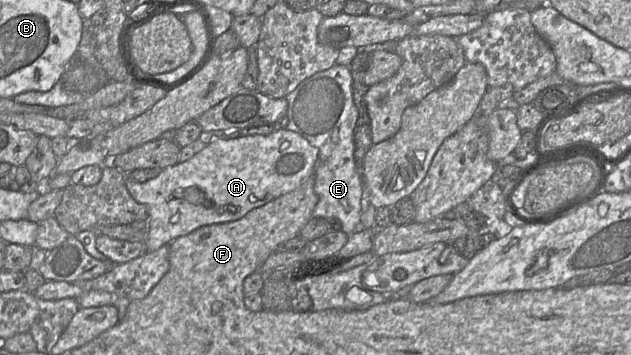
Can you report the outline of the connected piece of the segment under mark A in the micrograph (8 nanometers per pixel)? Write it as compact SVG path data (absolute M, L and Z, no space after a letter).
M278 129L268 135L213 140L188 161L166 167L158 176L144 183L127 177L125 184L128 192L148 210L148 230L144 242L146 251L158 250L200 227L241 219L251 210L294 191L304 181L314 177L318 158L319 149L304 137L287 129Z

